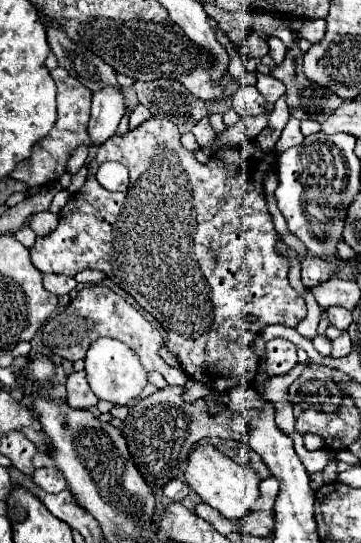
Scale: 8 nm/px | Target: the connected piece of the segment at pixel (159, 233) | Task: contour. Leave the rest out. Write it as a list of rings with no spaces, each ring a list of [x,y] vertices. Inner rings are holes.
[[[151,117],[147,121],[143,121],[139,127],[127,131],[125,135],[115,135],[113,139],[105,141],[105,145],[101,145],[97,149],[97,155],[93,157],[93,161],[89,163],[89,175],[87,181],[83,185],[81,191],[73,193],[67,201],[67,205],[59,211],[59,225],[45,237],[37,237],[33,249],[31,249],[31,261],[33,265],[41,271],[41,273],[57,273],[57,275],[69,275],[75,277],[79,271],[85,269],[99,269],[103,271],[115,285],[119,285],[123,291],[127,291],[147,313],[151,313],[163,327],[167,327],[167,349],[177,357],[181,369],[185,371],[187,377],[201,381],[203,385],[207,385],[211,391],[215,393],[227,393],[235,387],[253,387],[257,369],[259,369],[259,355],[253,349],[253,341],[255,337],[261,333],[263,327],[267,325],[284,325],[286,327],[295,328],[299,321],[305,319],[307,315],[307,307],[305,301],[299,293],[295,293],[295,289],[289,285],[287,281],[287,271],[289,271],[289,261],[281,255],[277,255],[275,251],[275,243],[281,239],[273,227],[273,219],[267,211],[267,201],[265,201],[265,191],[263,191],[263,179],[267,177],[267,171],[271,171],[271,163],[267,159],[275,161],[275,153],[261,153],[261,159],[255,159],[253,167],[249,161],[245,161],[245,157],[241,155],[239,147],[223,147],[223,151],[219,151],[217,155],[213,155],[209,159],[207,165],[201,165],[193,153],[189,153],[181,141],[179,141],[179,131],[177,127],[165,119],[165,117]],[[105,161],[119,161],[121,165],[125,165],[129,169],[129,189],[123,193],[109,193],[107,189],[103,189],[97,179],[97,167]],[[247,315],[255,315],[257,321],[255,323],[247,323],[245,317]]]

